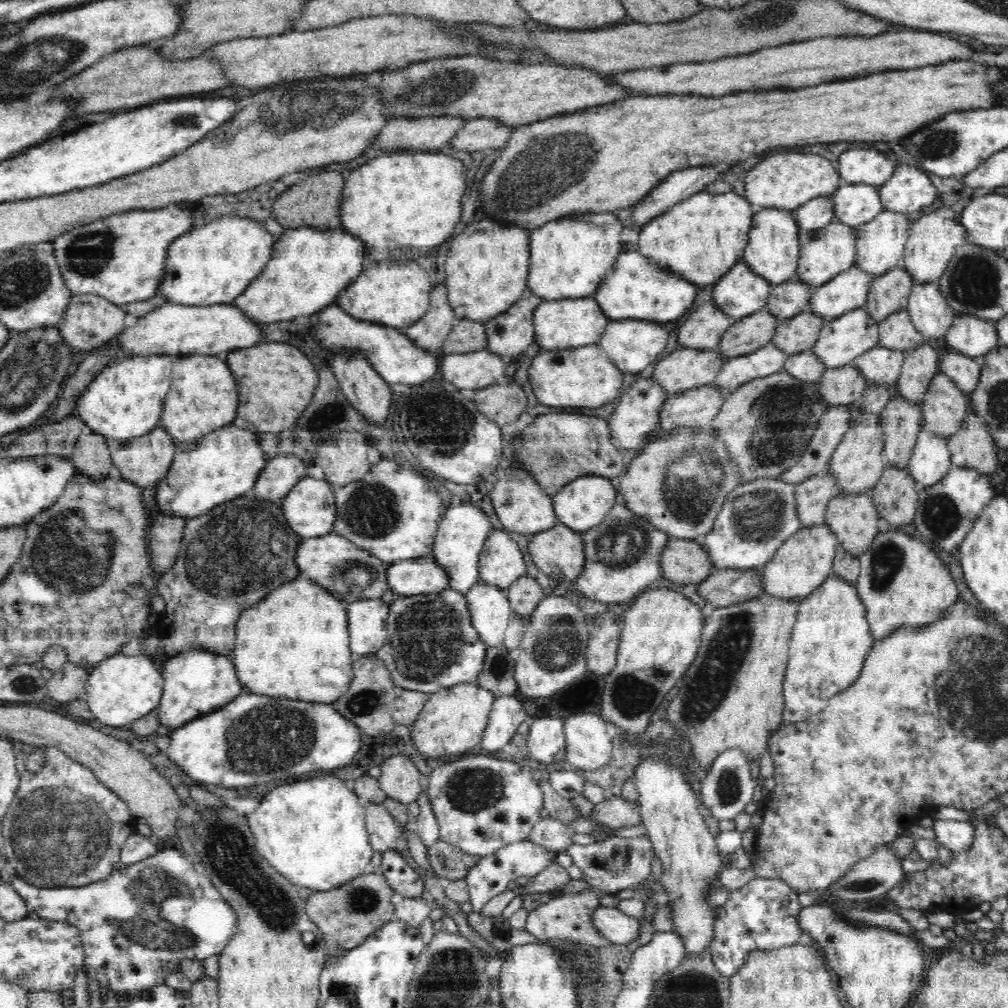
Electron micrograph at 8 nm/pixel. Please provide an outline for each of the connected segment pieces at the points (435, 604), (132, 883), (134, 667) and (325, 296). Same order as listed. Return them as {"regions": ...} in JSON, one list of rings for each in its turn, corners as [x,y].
{"regions":[[[[448,587],[442,592],[422,593],[420,596],[398,595],[389,604],[389,610],[385,622],[387,642],[377,650],[376,655],[384,661],[396,685],[406,690],[431,694],[457,684],[476,682],[484,666],[487,646],[472,625],[467,600],[461,592]]],[[[172,845],[150,858],[123,865],[105,880],[84,888],[36,888],[17,874],[12,876],[10,885],[39,917],[80,929],[88,980],[98,980],[102,986],[114,990],[119,999],[122,999],[122,992],[127,992],[132,999],[147,988],[164,985],[166,976],[181,970],[179,962],[184,958],[204,960],[213,954],[220,954],[237,929],[234,909],[222,900],[220,891],[201,874],[194,861]]],[[[116,653],[90,668],[83,700],[87,703],[88,714],[108,726],[125,726],[134,720],[156,711],[163,692],[163,676],[144,654],[126,656]]],[[[312,227],[285,229],[276,237],[273,256],[262,272],[246,291],[237,296],[232,304],[247,316],[270,324],[278,320],[292,320],[304,314],[314,315],[335,300],[358,276],[364,262],[362,239],[336,228],[322,230]]]]}

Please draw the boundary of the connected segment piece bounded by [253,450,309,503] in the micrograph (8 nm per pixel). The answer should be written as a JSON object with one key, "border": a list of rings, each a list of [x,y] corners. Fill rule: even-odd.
{"border":[[[284,450],[275,457],[268,459],[264,470],[260,472],[253,490],[260,500],[279,503],[301,478],[306,477],[309,464],[304,464],[296,456],[286,456]]]}

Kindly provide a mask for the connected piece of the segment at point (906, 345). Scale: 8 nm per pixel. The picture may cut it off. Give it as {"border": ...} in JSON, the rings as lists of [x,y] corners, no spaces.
{"border":[[[906,309],[897,310],[892,316],[880,321],[879,331],[878,344],[898,351],[909,351],[925,340],[924,335],[914,327]]]}

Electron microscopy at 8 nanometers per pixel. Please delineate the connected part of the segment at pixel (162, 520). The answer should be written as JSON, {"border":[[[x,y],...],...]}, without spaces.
{"border":[[[160,514],[149,530],[151,570],[160,577],[176,562],[183,540],[186,518]]]}

